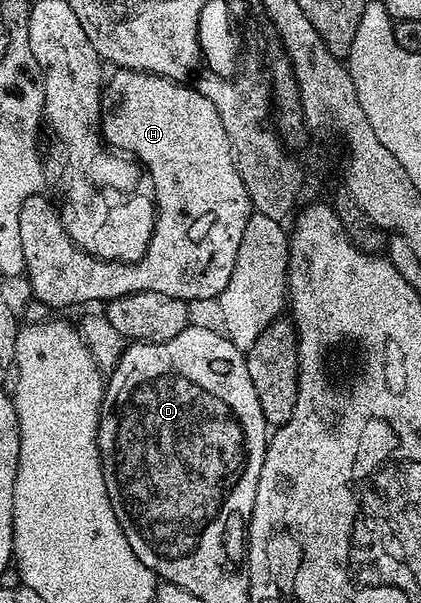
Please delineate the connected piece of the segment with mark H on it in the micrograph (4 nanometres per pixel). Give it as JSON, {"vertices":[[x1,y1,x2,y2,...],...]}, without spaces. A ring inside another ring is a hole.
{"vertices":[[114,68,112,72,101,91,101,136,114,150,132,154,148,180,149,177,153,180,151,192,156,213,149,246,137,261,104,261,93,257,69,238,58,206,54,202,52,205,41,193,31,195,31,199,19,207,19,243,25,264,24,276,29,277,33,288,32,300,53,310,85,305,88,301,108,303,139,291,159,291,159,295,171,295,186,303,212,302,223,287,227,287,227,279,231,279,243,227,247,227,247,219,255,212,233,162,223,119,219,119,219,111,215,111,211,99,204,97,192,84,134,69]]}

